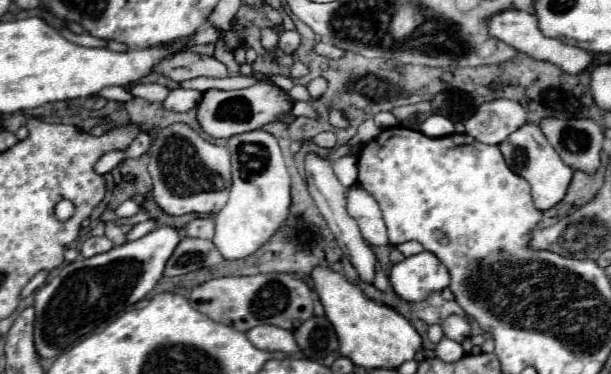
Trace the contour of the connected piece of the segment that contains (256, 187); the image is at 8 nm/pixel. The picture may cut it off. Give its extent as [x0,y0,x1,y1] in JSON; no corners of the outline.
[212,129,290,261]

